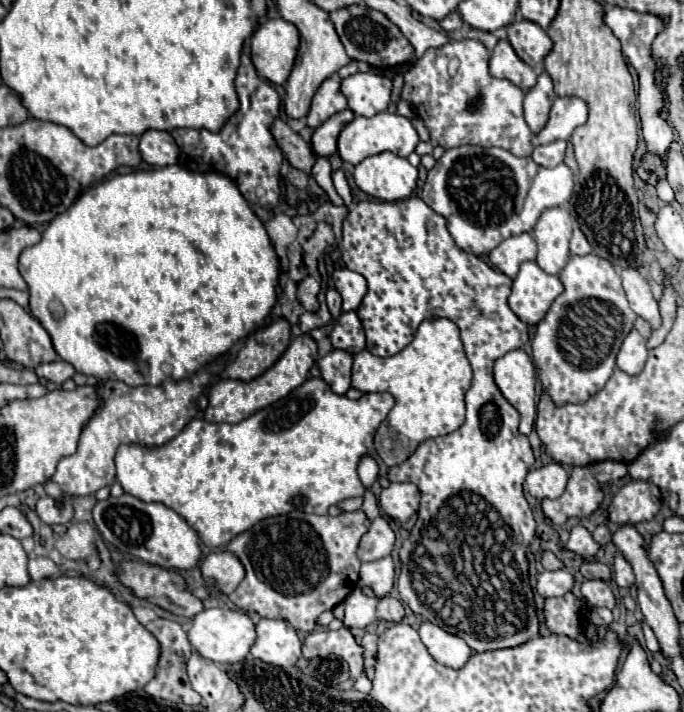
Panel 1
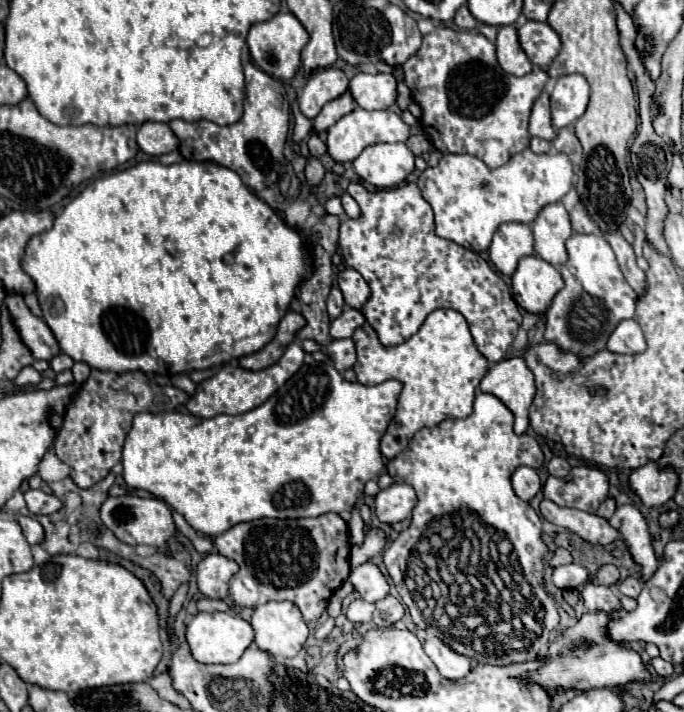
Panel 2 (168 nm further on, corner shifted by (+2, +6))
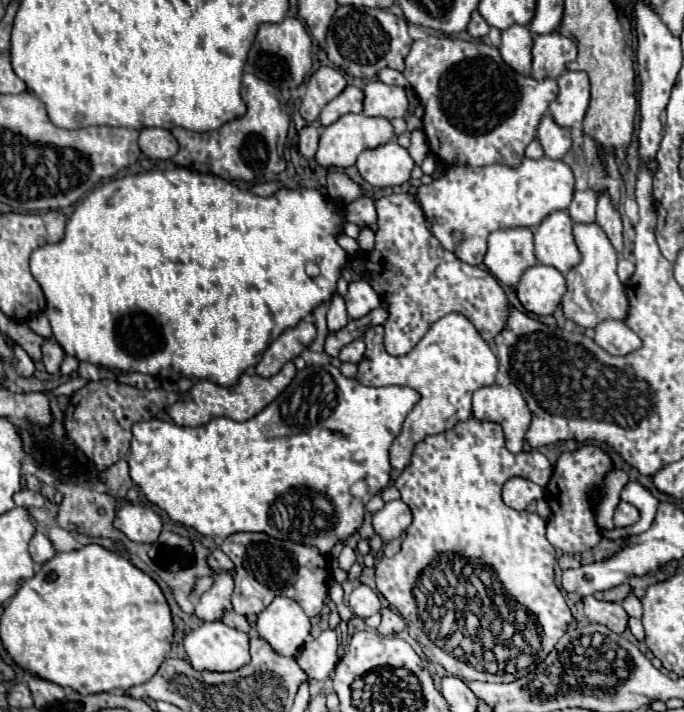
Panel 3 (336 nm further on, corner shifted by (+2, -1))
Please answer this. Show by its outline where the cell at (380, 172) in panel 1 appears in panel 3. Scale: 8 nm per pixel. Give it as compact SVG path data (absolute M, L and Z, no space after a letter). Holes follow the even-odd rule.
M390 140L378 148L362 152L356 166L366 182L378 188L388 188L402 186L410 180L414 160L406 148L402 148L396 140Z

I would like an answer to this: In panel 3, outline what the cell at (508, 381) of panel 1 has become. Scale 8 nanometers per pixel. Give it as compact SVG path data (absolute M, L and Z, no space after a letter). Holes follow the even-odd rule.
M486 386L474 392L472 416L482 422L496 422L504 430L506 448L518 454L524 444L524 434L530 426L532 414L522 392L514 386Z

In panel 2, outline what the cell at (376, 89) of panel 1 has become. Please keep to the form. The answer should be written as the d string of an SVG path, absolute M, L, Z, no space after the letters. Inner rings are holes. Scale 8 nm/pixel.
M356 73L350 79L350 95L354 101L366 109L386 109L396 101L396 79L388 73Z

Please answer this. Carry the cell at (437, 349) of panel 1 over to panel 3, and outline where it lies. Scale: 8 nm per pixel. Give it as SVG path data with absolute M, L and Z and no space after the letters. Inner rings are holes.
M454 312L446 314L432 328L424 334L424 338L406 354L406 356L390 356L384 350L384 328L374 326L368 328L364 334L366 352L358 364L356 380L364 386L388 386L388 384L402 384L410 386L420 392L420 402L410 410L408 418L404 420L400 436L394 440L390 448L390 464L394 470L402 472L406 464L410 464L412 450L418 442L426 436L440 434L464 422L472 416L472 394L478 388L490 386L496 382L498 372L498 358L490 350L488 342L478 334L474 324Z

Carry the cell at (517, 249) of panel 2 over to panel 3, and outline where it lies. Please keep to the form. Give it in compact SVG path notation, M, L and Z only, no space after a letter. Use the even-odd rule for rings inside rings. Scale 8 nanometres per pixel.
M504 228L488 236L486 268L504 286L516 286L522 272L536 264L534 236L530 228Z

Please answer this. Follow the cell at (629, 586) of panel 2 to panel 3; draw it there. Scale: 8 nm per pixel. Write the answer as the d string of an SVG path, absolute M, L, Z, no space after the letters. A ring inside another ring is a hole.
M630 594L630 596L622 602L622 608L628 612L628 616L634 616L634 618L640 618L640 616L642 616L642 604L640 604L640 600L638 600L634 594Z

